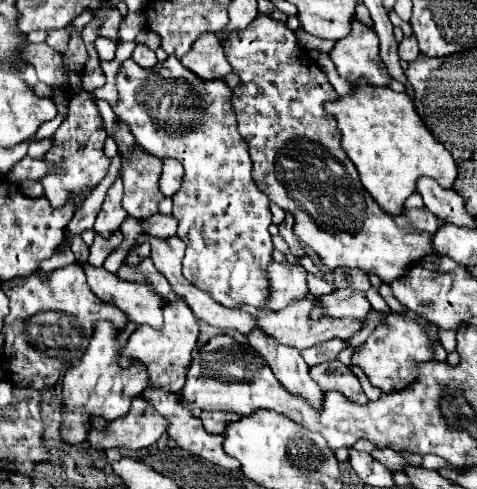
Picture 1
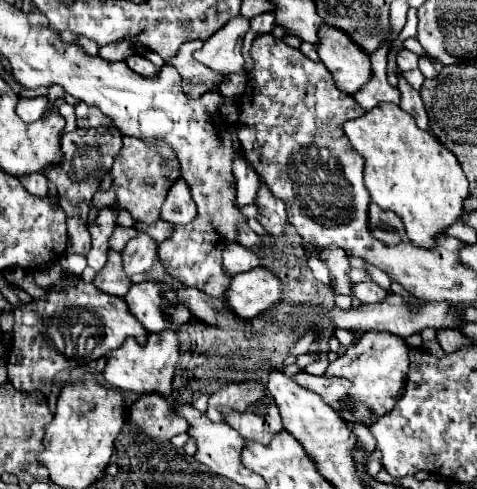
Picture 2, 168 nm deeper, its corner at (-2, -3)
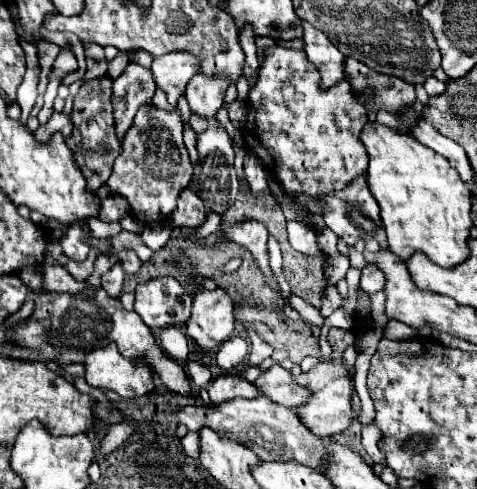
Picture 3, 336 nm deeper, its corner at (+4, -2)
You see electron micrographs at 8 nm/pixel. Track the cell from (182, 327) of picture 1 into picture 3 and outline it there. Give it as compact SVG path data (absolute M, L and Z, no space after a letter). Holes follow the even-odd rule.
M106 345L90 351L84 357L86 383L98 389L116 391L124 399L142 397L154 389L152 371L142 363L128 361L116 345Z

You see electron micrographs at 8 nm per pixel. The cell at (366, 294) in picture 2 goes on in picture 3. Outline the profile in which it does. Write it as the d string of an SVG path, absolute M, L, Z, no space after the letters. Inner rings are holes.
M366 265L362 269L362 277L360 277L360 287L368 293L376 293L376 291L382 291L384 289L384 283L386 283L386 277L384 273L374 267L374 265Z

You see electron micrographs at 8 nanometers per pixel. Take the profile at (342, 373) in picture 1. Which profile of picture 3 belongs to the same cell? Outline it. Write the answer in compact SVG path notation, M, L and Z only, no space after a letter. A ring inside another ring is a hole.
M272 365L268 371L264 371L254 385L276 405L282 407L298 407L298 403L306 401L306 391L302 387L294 387L290 371Z

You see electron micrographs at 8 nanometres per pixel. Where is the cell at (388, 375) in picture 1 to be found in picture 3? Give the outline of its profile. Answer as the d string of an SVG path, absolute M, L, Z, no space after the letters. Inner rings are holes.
M324 361L312 367L308 373L294 377L294 383L312 391L310 399L302 403L296 413L298 419L316 435L316 437L332 437L348 429L352 419L352 381L348 379L346 365L342 361Z

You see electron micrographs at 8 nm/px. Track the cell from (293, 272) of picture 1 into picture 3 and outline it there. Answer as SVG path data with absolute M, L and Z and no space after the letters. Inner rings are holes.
M198 289L194 293L194 307L192 307L192 317L186 321L186 337L192 339L198 347L198 351L208 353L216 349L220 343L230 339L234 331L234 303L226 295L226 291L216 289L216 291L206 291Z

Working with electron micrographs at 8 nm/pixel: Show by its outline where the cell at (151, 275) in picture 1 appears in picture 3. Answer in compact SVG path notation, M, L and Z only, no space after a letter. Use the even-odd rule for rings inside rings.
M90 251L90 255L88 255L86 261L82 261L82 263L68 261L68 263L66 263L66 269L74 275L74 279L84 281L84 279L88 279L88 275L92 275L92 271L94 271L94 261L96 261L96 251Z

